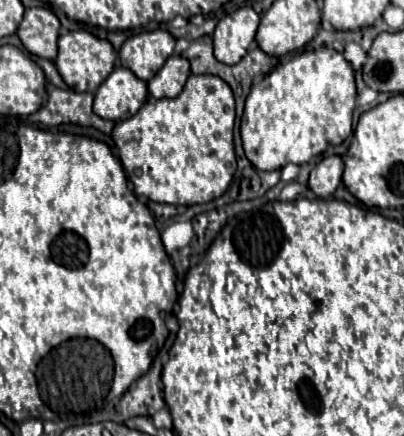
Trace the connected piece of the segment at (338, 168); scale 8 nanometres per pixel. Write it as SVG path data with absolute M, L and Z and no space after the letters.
M334 154L334 156L320 160L312 168L308 186L318 198L330 198L336 192L340 182L342 182L342 160L340 156Z

